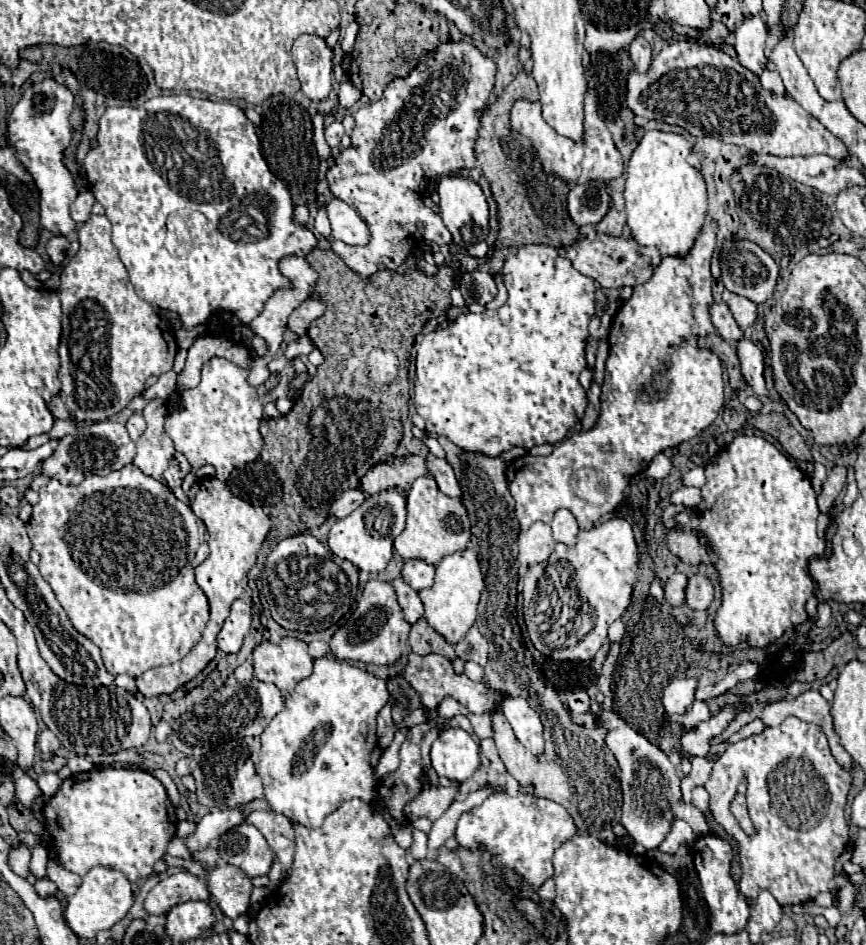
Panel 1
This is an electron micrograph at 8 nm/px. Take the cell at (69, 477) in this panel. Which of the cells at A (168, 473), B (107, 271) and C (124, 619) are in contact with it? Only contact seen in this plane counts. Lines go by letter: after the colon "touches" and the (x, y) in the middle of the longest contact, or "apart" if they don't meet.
A: touches (136, 451)
B: touches (92, 422)
C: touches (87, 475)

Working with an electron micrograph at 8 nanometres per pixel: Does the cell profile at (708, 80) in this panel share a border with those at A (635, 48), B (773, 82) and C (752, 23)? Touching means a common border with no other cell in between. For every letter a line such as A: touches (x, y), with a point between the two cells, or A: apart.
A: touches (646, 68)
B: touches (768, 89)
C: touches (746, 68)

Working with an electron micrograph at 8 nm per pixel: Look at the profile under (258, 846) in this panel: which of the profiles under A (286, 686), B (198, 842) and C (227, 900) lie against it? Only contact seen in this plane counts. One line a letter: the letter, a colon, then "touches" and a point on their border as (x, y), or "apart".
A: apart
B: touches (229, 829)
C: touches (239, 868)

